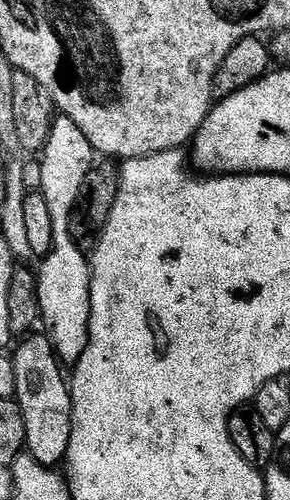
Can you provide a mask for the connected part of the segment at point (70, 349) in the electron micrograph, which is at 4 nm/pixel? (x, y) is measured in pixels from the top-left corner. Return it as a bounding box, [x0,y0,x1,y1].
[35,114,95,365]

